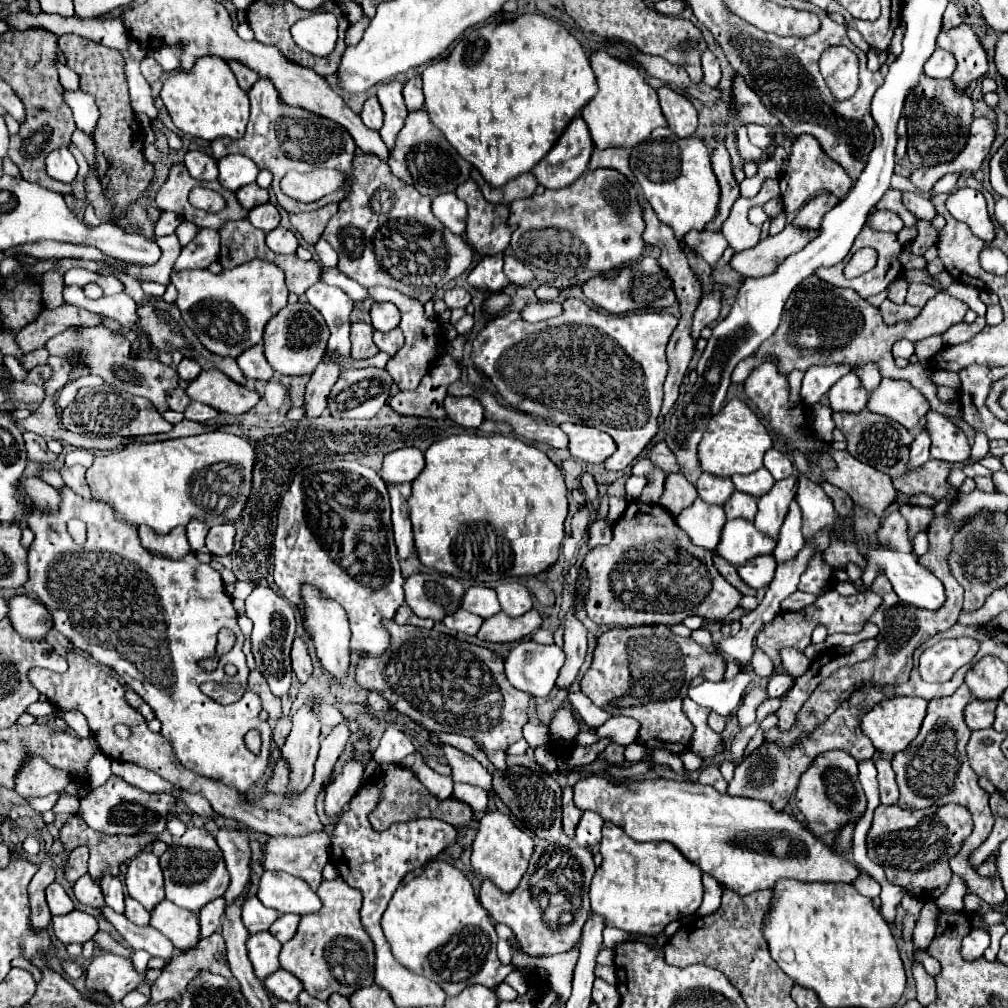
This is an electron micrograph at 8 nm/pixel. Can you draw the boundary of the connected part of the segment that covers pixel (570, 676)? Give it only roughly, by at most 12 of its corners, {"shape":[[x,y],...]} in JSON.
{"shape":[[568,613],[564,623],[566,663],[556,687],[568,689],[586,657],[586,629]]}

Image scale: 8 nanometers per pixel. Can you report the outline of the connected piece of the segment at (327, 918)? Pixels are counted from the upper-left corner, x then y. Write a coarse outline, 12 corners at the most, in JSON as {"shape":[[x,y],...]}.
{"shape":[[322,881],[280,967],[326,1001],[374,983],[362,895]]}

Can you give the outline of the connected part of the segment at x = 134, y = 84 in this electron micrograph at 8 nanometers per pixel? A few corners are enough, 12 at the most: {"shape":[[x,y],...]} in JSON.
{"shape":[[126,67],[130,101],[150,121],[158,117],[152,89],[140,67]]}

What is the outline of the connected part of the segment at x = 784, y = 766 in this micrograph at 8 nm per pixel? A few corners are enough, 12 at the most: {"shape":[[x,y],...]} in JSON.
{"shape":[[842,703],[792,749],[764,741],[736,769],[728,795],[784,809],[800,775],[826,751],[856,761],[876,749],[866,707]]}

